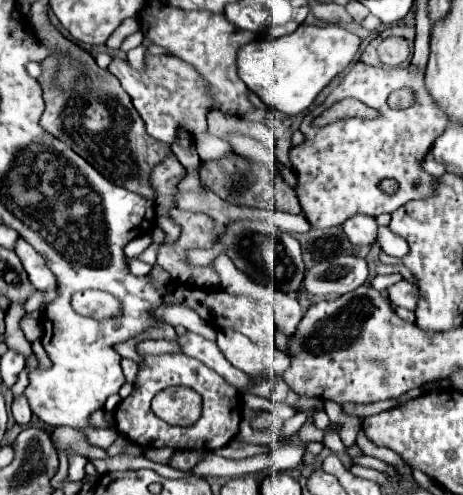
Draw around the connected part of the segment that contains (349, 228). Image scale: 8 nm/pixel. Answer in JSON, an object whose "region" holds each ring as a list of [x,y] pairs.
{"region":[[[354,214],[342,224],[346,236],[352,240],[356,246],[370,246],[376,242],[376,220],[366,214]]]}

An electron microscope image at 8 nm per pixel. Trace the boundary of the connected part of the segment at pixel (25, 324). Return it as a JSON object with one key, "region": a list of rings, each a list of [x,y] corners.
{"region":[[[31,317],[23,318],[20,322],[22,326],[22,331],[26,339],[32,343],[37,338],[40,338],[43,334],[43,328],[40,320]]]}

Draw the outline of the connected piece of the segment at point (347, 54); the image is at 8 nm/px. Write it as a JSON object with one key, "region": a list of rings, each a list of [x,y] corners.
{"region":[[[300,24],[288,36],[244,44],[238,50],[236,66],[240,80],[270,110],[296,116],[306,112],[314,104],[318,94],[350,66],[358,48],[360,38],[338,24],[320,24],[320,26]]]}

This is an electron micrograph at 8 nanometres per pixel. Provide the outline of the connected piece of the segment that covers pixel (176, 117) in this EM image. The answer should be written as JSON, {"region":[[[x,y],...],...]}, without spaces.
{"region":[[[162,54],[146,60],[146,72],[136,72],[128,62],[120,58],[114,58],[108,70],[120,80],[122,88],[132,98],[134,108],[142,116],[148,134],[156,140],[172,144],[176,140],[178,128],[184,128],[192,134],[206,130],[206,114],[214,110],[214,102],[206,94],[204,80],[198,76],[198,72],[194,72],[190,64],[184,64],[174,56]]]}

